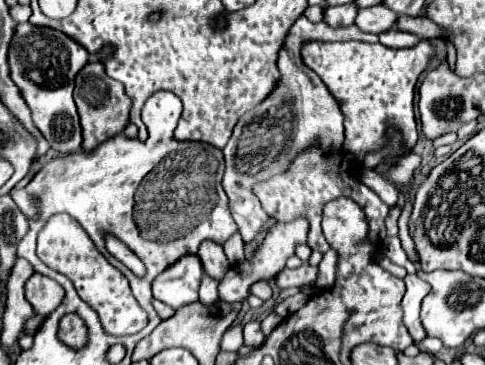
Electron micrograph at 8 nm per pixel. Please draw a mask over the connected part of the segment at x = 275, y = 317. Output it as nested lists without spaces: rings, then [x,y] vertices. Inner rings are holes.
[[[271,312],[271,314],[269,314],[263,322],[261,322],[261,332],[263,332],[263,336],[267,338],[267,336],[269,336],[269,334],[273,331],[273,328],[275,328],[275,326],[277,326],[277,324],[279,324],[282,320],[283,319],[279,316],[279,314]]]

